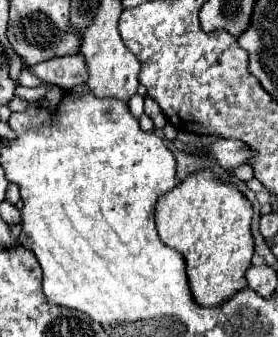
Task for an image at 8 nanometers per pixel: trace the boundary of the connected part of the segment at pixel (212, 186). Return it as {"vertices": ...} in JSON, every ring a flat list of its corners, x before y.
{"vertices":[[208,170,190,174,156,204,156,226,160,240,176,248,186,260,192,298,200,306,218,306,246,288,246,270,254,254,250,232,252,204,236,186,216,180]]}

